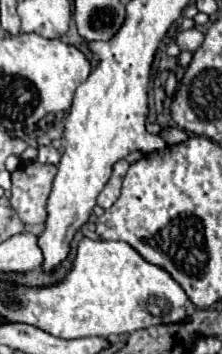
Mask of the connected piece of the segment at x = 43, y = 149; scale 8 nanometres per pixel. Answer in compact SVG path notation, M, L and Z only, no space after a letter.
M40 146L38 148L38 162L42 164L58 164L60 152L54 146Z

